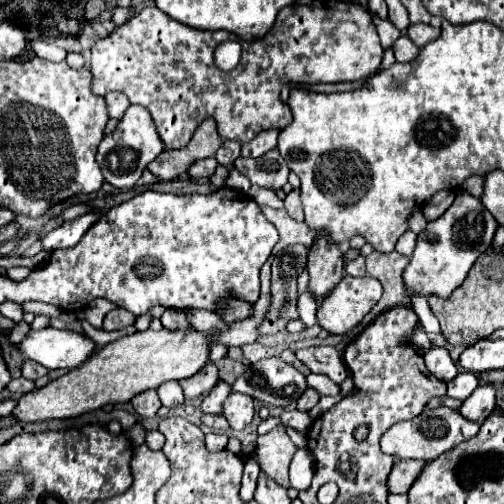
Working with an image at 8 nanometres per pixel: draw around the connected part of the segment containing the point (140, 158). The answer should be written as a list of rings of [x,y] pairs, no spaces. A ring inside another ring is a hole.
[[[130,106],[128,112],[124,114],[124,118],[118,124],[118,134],[120,140],[116,140],[114,134],[108,134],[100,146],[98,146],[98,156],[96,162],[106,178],[106,182],[110,182],[114,188],[132,188],[138,178],[142,176],[144,168],[158,156],[164,152],[164,142],[160,140],[160,136],[156,134],[156,124],[152,122],[150,112],[144,106]]]

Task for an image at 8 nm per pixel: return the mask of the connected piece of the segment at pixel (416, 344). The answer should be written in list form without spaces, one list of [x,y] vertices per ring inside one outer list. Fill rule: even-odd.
[[[418,326],[418,328],[412,332],[410,344],[412,344],[412,348],[414,348],[418,354],[424,354],[426,350],[430,350],[430,339],[426,336],[426,332],[424,332],[422,326]]]

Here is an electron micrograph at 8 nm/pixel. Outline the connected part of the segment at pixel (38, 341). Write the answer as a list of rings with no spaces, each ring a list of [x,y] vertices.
[[[30,330],[16,348],[30,360],[46,366],[48,370],[64,368],[74,370],[94,352],[96,344],[78,332],[70,330]]]

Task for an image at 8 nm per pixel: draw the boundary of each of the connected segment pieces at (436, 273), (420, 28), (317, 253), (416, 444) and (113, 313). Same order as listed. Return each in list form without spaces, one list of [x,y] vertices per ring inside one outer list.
[[[460,192],[454,204],[440,218],[428,222],[426,228],[416,238],[416,248],[402,276],[404,288],[408,292],[408,304],[410,298],[416,294],[424,298],[430,296],[450,298],[450,294],[468,276],[468,270],[472,268],[476,258],[490,248],[496,228],[498,224],[494,216],[490,212],[484,212],[480,200],[470,196],[468,192]]]
[[[412,24],[412,26],[408,26],[406,34],[416,46],[422,48],[424,44],[428,44],[440,36],[440,28],[434,28],[430,24]]]
[[[318,232],[314,246],[308,254],[308,292],[320,302],[326,298],[334,286],[344,278],[344,258],[338,248],[338,244],[324,236],[324,232]]]
[[[438,406],[434,410],[424,408],[420,416],[412,418],[412,420],[404,420],[394,424],[392,428],[388,428],[382,438],[380,438],[380,450],[388,456],[394,456],[398,460],[436,460],[442,452],[452,450],[454,446],[458,446],[460,442],[472,438],[478,434],[478,424],[466,420],[458,410],[446,408],[446,406]]]
[[[114,308],[114,310],[110,310],[110,312],[106,314],[102,328],[104,328],[104,330],[120,330],[120,328],[126,328],[126,326],[134,324],[136,318],[138,318],[138,316],[134,316],[132,312],[128,312],[128,310],[124,310],[124,308]]]

